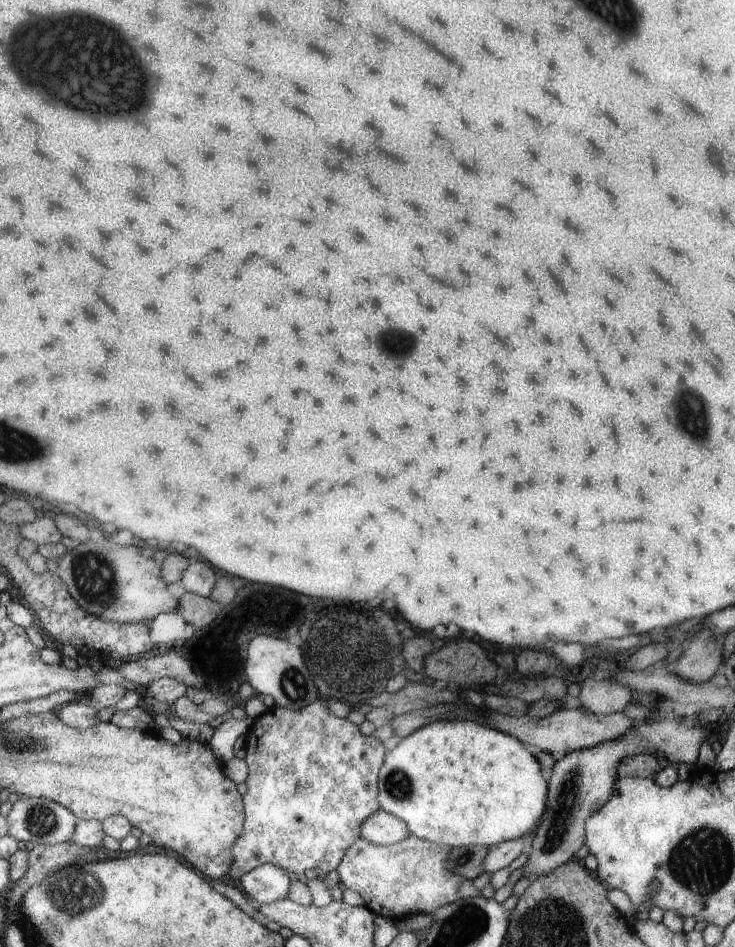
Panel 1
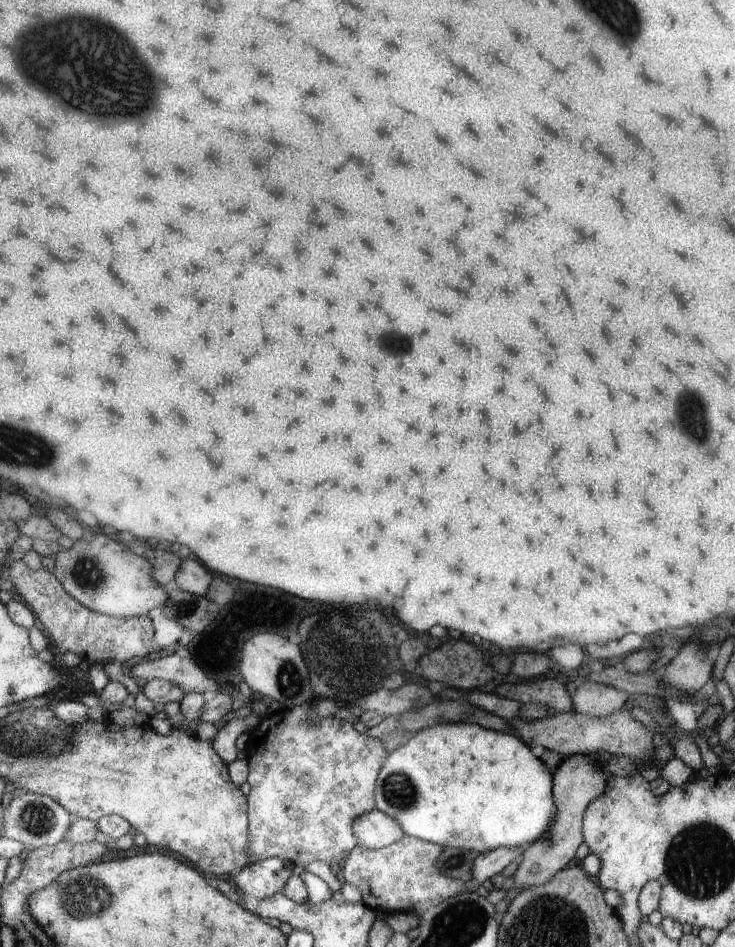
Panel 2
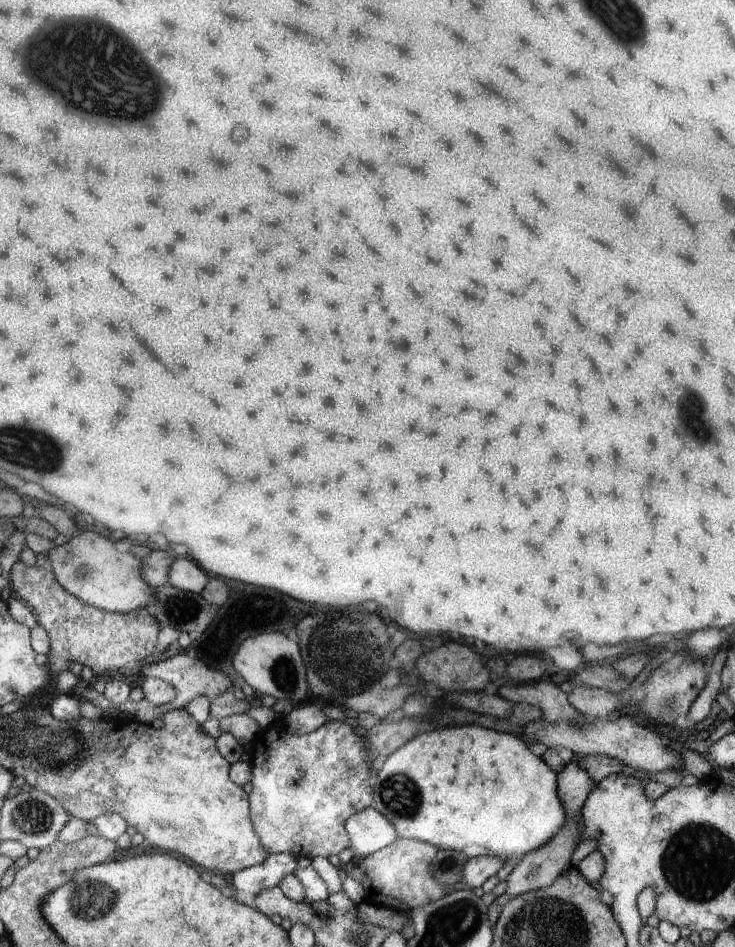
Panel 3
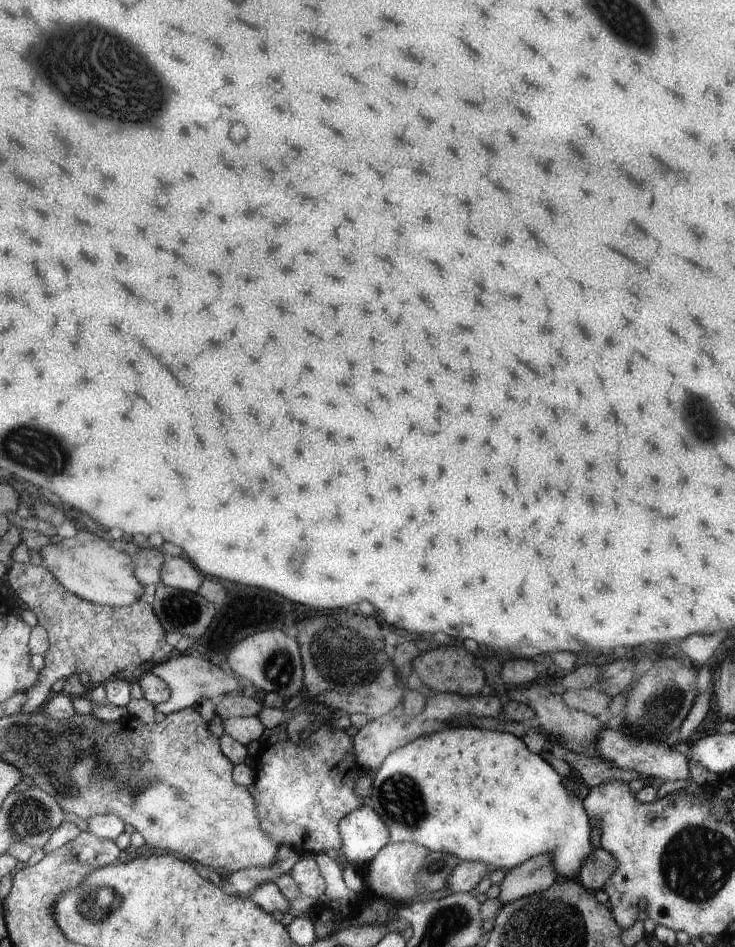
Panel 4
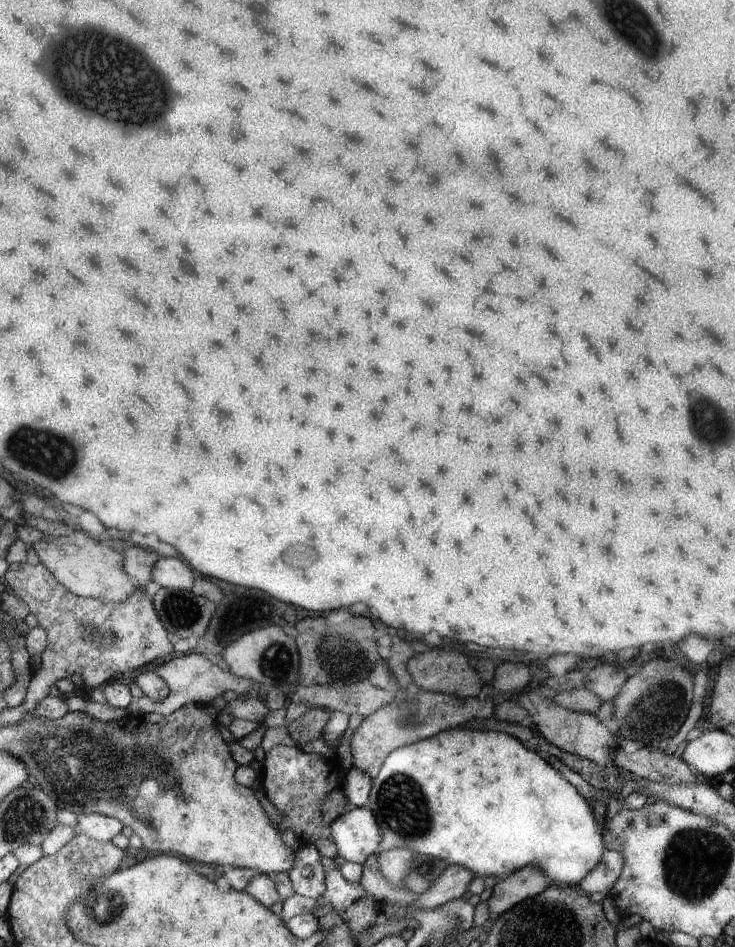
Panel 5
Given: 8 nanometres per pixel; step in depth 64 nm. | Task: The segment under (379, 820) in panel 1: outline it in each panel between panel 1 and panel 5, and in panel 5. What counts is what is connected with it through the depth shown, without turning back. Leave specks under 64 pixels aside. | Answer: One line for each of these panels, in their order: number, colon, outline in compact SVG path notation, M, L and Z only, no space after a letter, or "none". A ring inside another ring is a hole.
2: M375 808L371 812L365 812L357 820L353 820L351 828L353 828L355 838L359 840L357 846L361 846L365 850L387 848L405 836L403 830L399 828L399 824L391 816L375 810Z
3: M371 806L349 816L345 820L345 830L349 836L349 850L353 852L353 858L371 856L397 840L395 828Z
4: M367 804L343 816L337 824L341 836L339 862L365 868L373 856L389 844L389 832L381 818Z
5: M349 808L331 822L329 842L337 846L337 860L361 864L369 854L375 854L381 842L381 830L371 810Z

